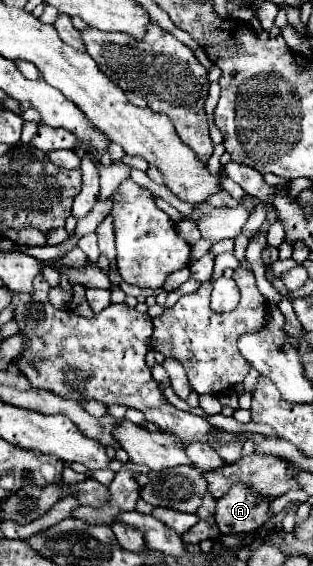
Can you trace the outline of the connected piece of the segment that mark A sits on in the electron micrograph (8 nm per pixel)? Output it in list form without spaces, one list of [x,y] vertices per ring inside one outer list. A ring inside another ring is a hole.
[[[234,484],[226,496],[216,500],[216,522],[222,534],[248,534],[270,524],[272,498],[248,488],[246,484]]]

